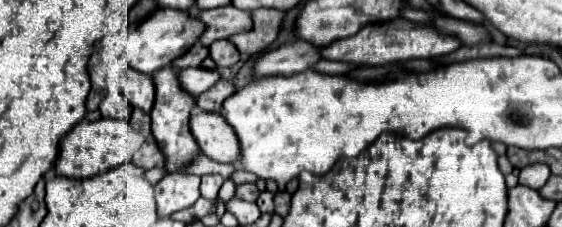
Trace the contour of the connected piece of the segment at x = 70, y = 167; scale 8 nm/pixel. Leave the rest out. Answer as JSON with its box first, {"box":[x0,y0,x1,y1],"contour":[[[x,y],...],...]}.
{"box":[54,118,142,178],"contour":[[[100,118],[96,122],[82,122],[64,138],[54,172],[68,178],[90,178],[102,174],[110,168],[132,162],[132,154],[142,146],[142,142],[142,134],[138,134],[128,120]]]}

